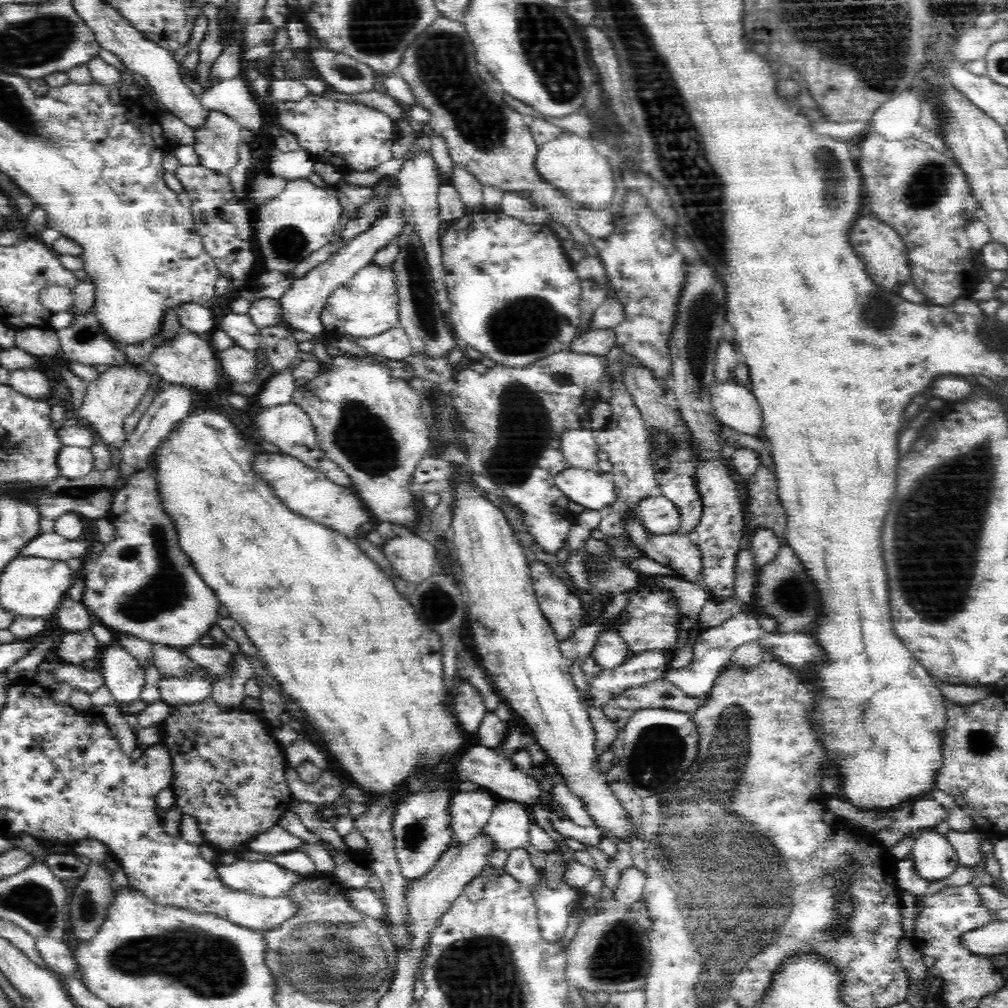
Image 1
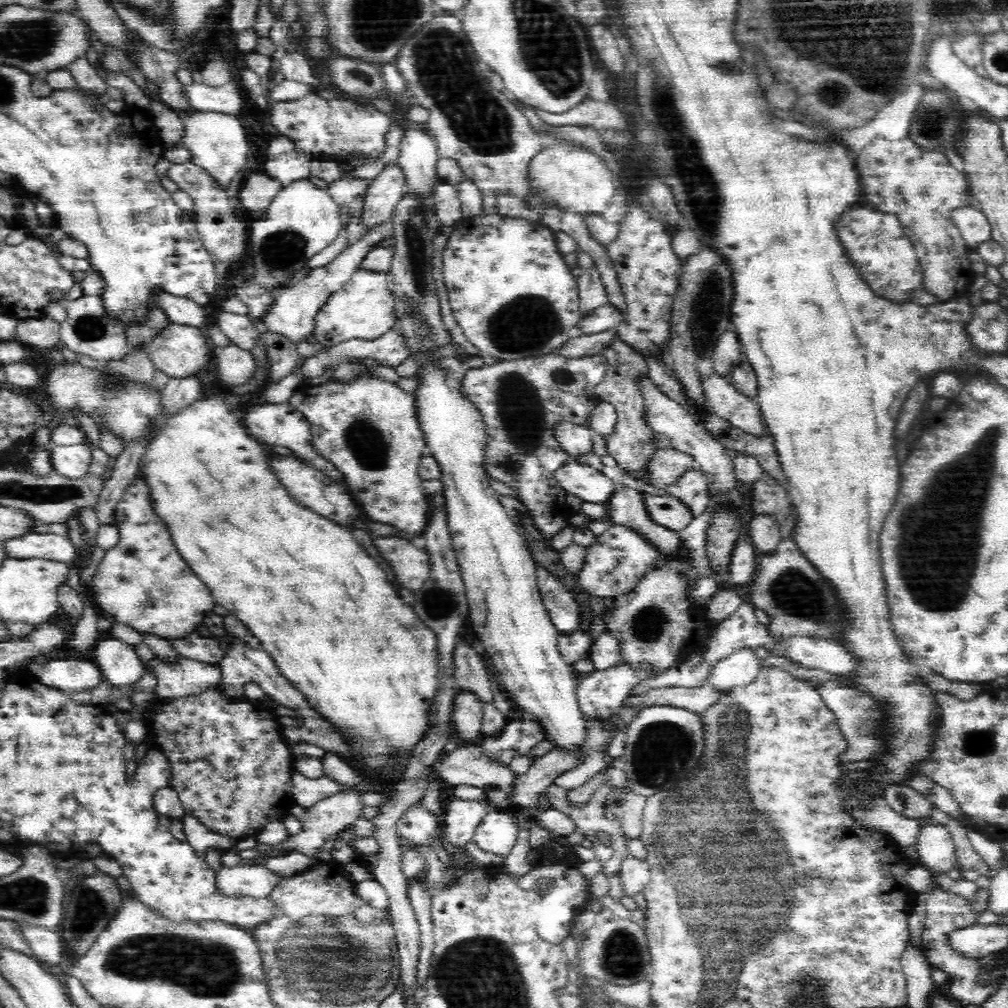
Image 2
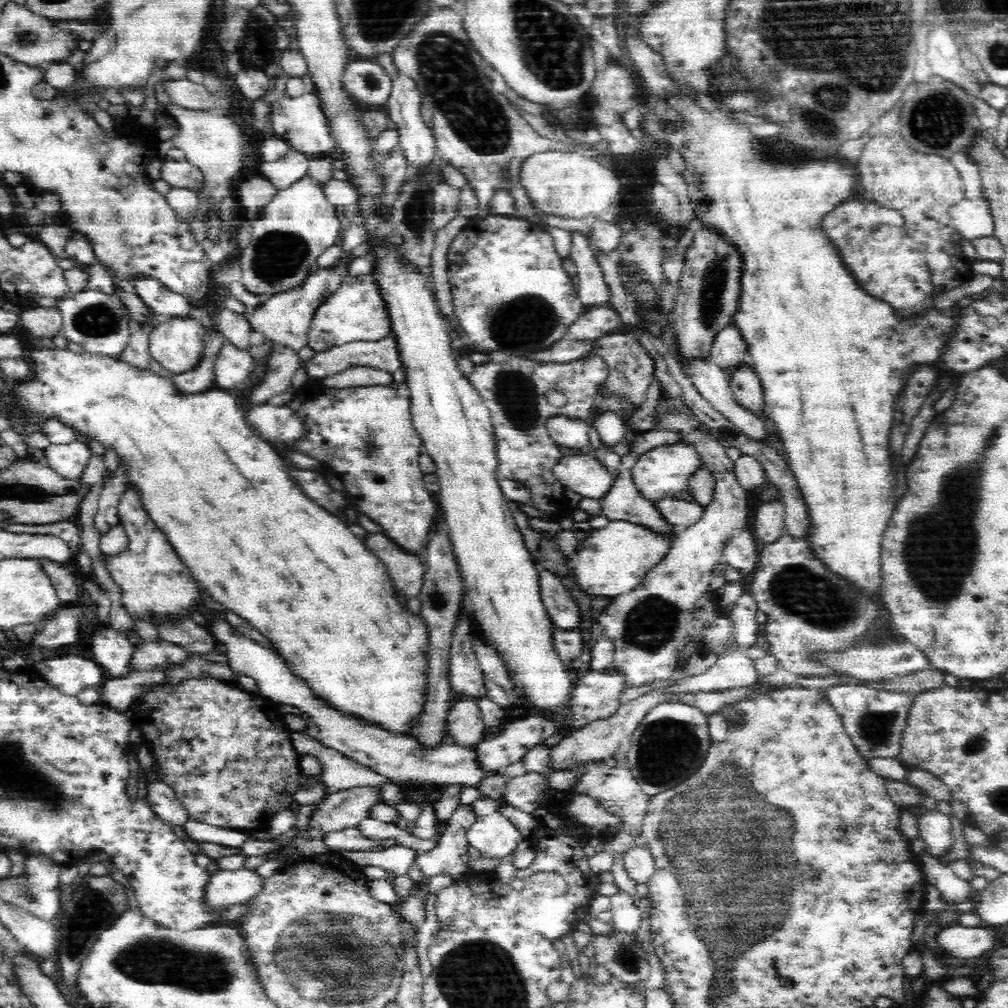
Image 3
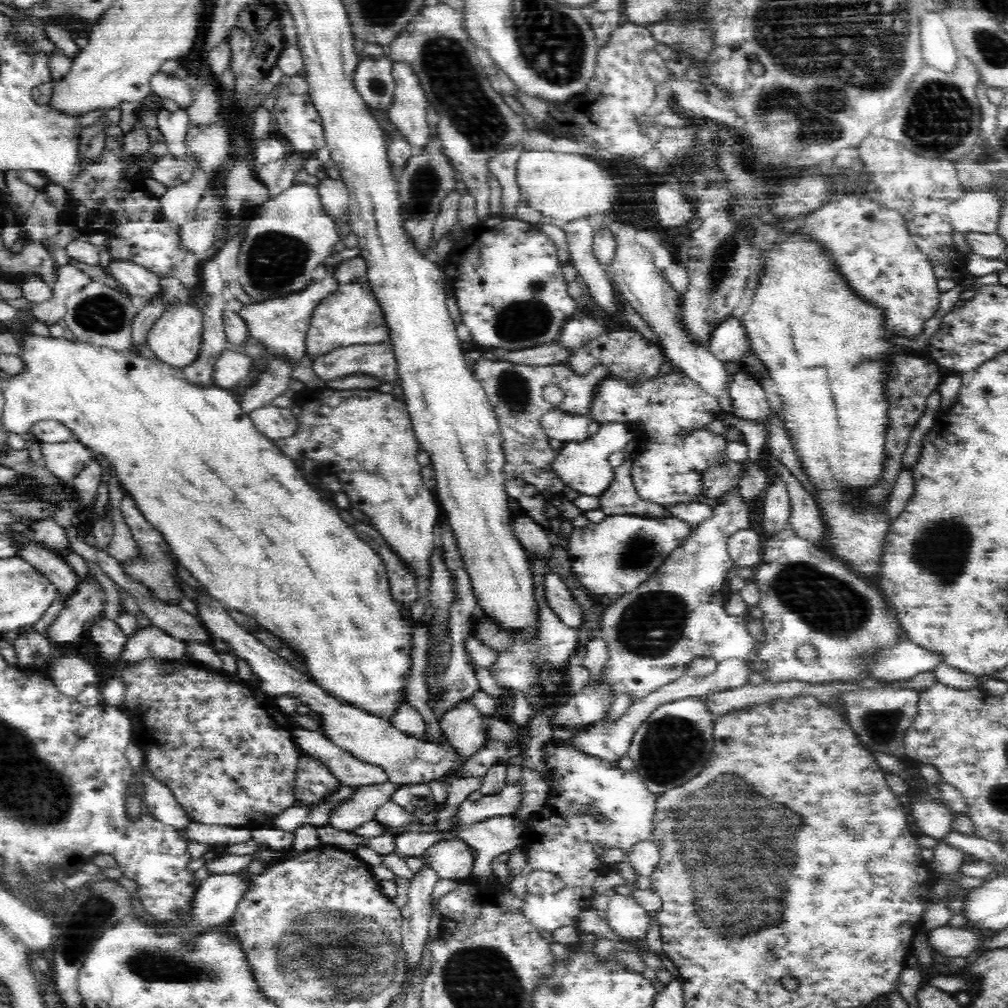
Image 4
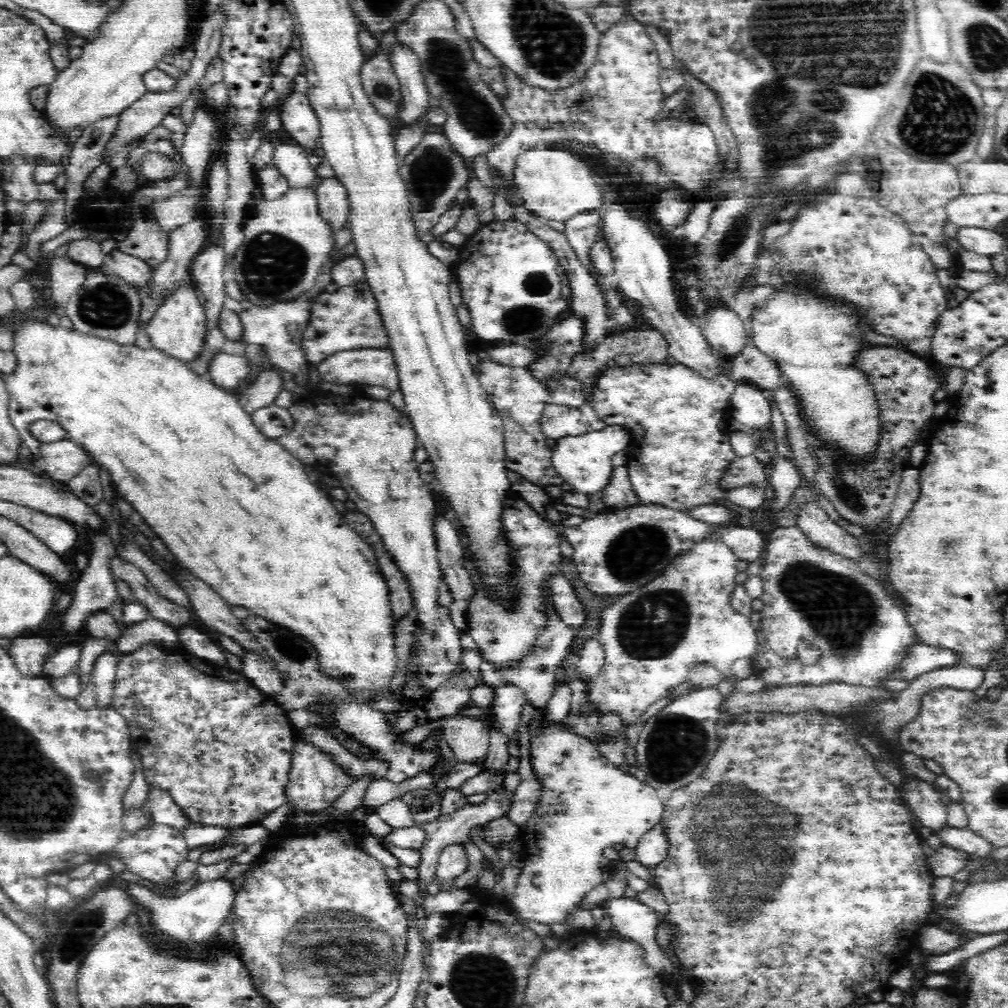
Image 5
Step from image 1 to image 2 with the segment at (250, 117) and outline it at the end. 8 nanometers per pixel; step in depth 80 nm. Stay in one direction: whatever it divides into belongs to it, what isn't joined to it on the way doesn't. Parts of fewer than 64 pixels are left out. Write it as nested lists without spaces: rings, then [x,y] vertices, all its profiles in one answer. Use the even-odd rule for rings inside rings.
[[[231,81],[216,87],[194,82],[183,86],[183,93],[186,102],[198,111],[214,111],[237,117],[244,106],[242,90],[238,89],[238,85]]]

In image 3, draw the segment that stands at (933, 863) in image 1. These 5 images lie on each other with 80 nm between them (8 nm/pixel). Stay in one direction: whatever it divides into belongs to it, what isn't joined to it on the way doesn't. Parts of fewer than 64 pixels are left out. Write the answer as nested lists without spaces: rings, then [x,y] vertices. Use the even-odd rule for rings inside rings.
[[[920,808],[916,812],[920,838],[925,842],[925,850],[940,860],[942,855],[948,855],[954,842],[952,834],[953,818],[940,811]]]

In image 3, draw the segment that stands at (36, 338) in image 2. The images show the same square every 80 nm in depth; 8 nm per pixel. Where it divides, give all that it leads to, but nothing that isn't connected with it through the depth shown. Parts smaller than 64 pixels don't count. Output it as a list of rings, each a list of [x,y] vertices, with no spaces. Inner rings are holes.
[[[59,305],[24,309],[20,319],[24,330],[40,338],[53,338],[63,326],[62,311]]]

